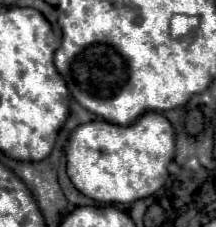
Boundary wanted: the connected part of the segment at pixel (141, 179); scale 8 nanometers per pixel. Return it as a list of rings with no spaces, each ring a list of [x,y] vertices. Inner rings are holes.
[[[155,111],[141,115],[135,123],[131,123],[127,127],[113,125],[107,121],[91,121],[91,123],[79,125],[69,137],[67,175],[77,191],[81,191],[83,195],[91,197],[97,203],[131,203],[131,201],[149,197],[157,189],[161,189],[161,185],[169,177],[167,167],[173,161],[173,153],[175,153],[173,125]]]

